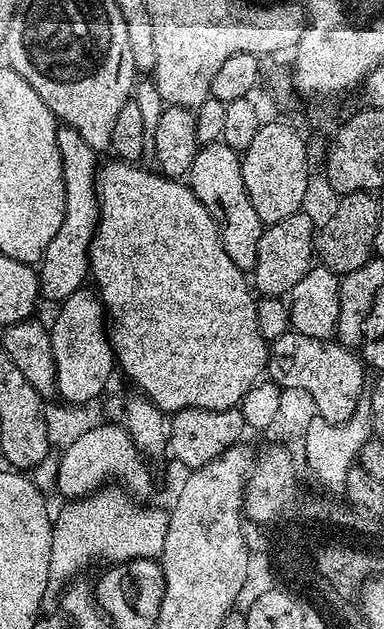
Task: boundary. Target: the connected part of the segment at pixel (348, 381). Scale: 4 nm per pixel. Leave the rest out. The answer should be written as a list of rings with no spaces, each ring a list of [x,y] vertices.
[[[291,329],[282,337],[271,340],[268,349],[267,378],[279,388],[310,393],[317,416],[328,423],[346,422],[361,406],[360,394],[366,391],[364,371],[366,364],[353,348],[335,341],[306,337]]]

